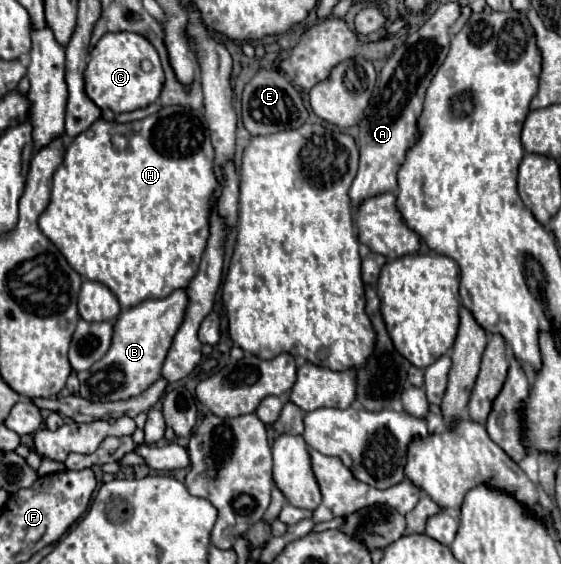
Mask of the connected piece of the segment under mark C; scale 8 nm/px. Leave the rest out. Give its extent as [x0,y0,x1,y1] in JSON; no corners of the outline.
[84,32,164,112]

